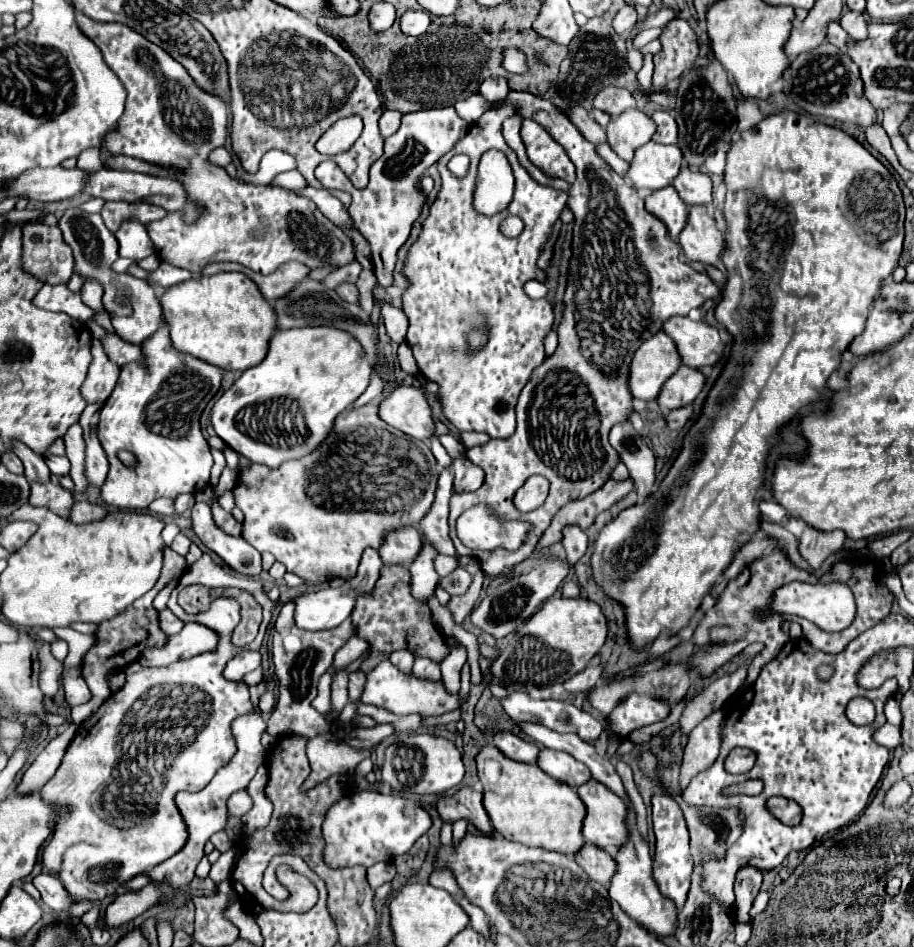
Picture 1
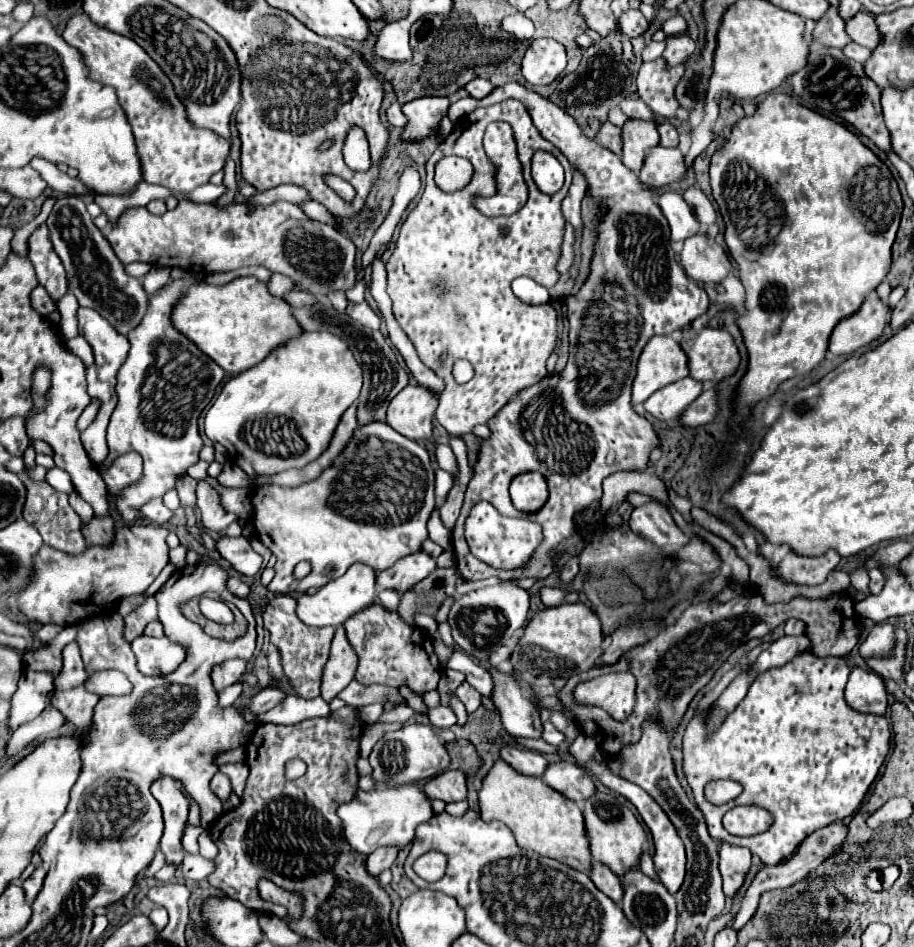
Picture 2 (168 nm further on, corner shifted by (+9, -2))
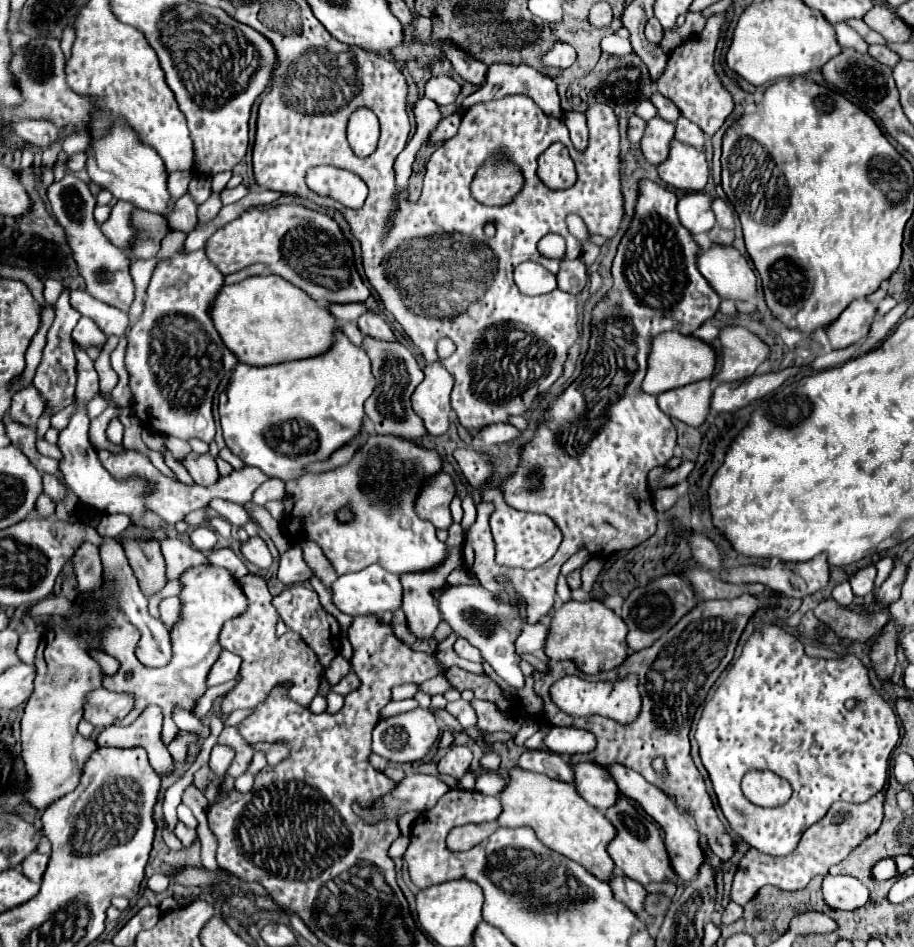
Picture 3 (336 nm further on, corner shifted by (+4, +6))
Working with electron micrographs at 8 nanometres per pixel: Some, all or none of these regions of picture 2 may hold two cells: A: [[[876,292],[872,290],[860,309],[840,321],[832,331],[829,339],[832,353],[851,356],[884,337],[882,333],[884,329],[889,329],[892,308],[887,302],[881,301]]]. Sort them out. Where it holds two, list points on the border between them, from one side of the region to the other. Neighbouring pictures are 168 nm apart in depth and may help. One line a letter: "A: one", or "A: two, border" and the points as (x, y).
A: one

